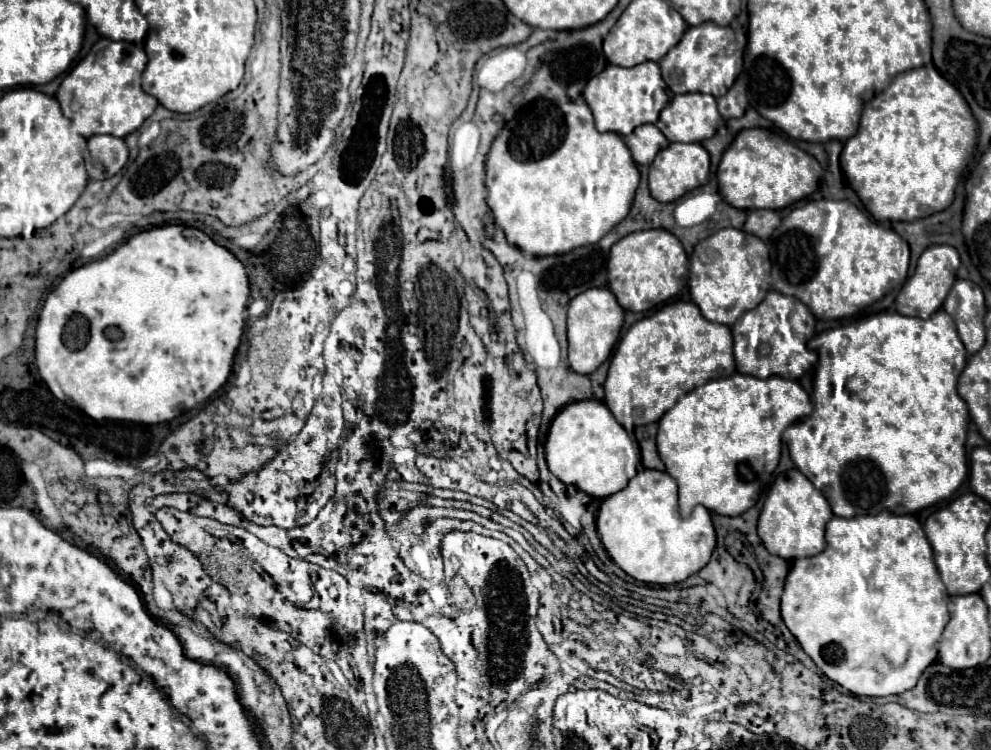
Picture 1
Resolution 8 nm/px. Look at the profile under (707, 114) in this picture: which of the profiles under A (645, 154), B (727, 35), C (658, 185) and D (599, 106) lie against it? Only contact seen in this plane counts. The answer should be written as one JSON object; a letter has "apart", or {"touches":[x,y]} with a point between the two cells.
{"A":{"touches":[662,132]},"B":{"touches":[696,91]},"C":{"touches":[685,142]},"D":{"touches":[662,109]}}

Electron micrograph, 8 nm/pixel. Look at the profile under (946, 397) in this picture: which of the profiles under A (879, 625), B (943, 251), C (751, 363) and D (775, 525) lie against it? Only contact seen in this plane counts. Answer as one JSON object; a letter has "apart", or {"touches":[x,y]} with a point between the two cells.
{"A":{"touches":[870,514]},"B":{"touches":[916,316]},"C":{"touches":[812,351]},"D":{"touches":[817,489]}}

